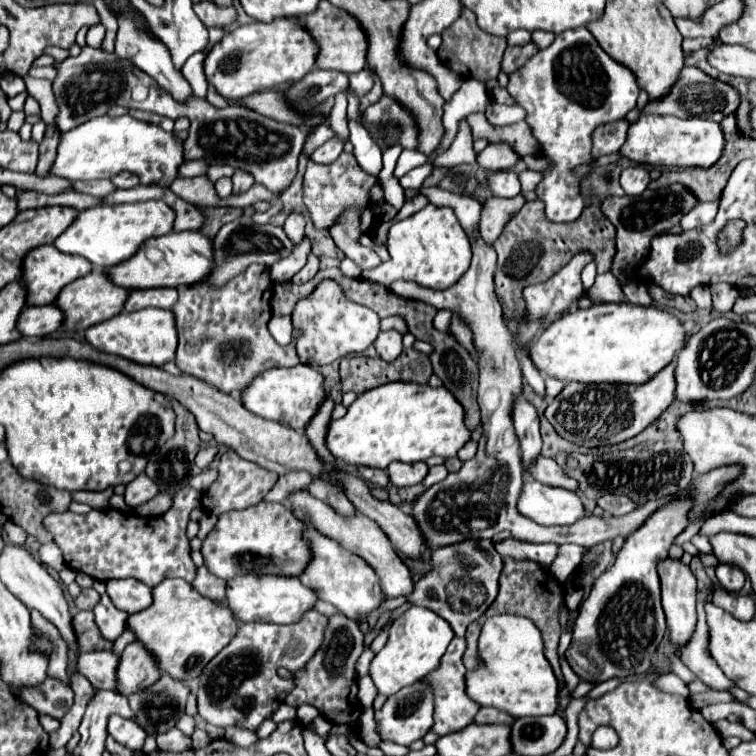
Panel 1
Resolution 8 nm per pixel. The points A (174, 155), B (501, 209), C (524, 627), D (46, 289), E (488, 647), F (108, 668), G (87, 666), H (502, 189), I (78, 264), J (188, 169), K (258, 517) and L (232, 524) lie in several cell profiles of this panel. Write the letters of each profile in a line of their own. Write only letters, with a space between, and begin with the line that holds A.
A
B
C E
D I
F G
H
J
K L

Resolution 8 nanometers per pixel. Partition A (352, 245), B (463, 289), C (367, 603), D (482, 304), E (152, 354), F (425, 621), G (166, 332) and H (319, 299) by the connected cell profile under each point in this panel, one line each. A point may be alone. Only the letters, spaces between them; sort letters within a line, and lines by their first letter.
A
B D
C
E G
F
H

